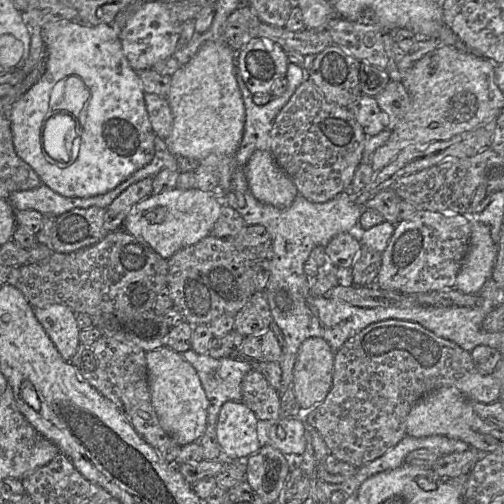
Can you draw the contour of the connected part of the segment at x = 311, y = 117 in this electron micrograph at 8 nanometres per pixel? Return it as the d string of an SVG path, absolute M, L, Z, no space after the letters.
M307 77L276 116L270 152L293 180L298 194L324 203L347 190L363 160L367 135L349 108L328 101Z

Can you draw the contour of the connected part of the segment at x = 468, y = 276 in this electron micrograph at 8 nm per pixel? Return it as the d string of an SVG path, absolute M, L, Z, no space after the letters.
M472 220L469 247L454 288L464 294L479 294L492 275L497 254L498 244L493 241L490 228L483 222Z

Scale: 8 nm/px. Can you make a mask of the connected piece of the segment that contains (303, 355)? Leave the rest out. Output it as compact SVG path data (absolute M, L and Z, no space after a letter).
M310 337L301 344L293 368L293 385L302 410L312 409L329 393L334 357L335 353L323 338Z

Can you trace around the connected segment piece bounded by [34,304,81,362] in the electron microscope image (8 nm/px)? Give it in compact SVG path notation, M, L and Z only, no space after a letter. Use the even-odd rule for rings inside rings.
M51 304L34 308L34 315L65 361L71 360L80 345L76 313L69 307Z

